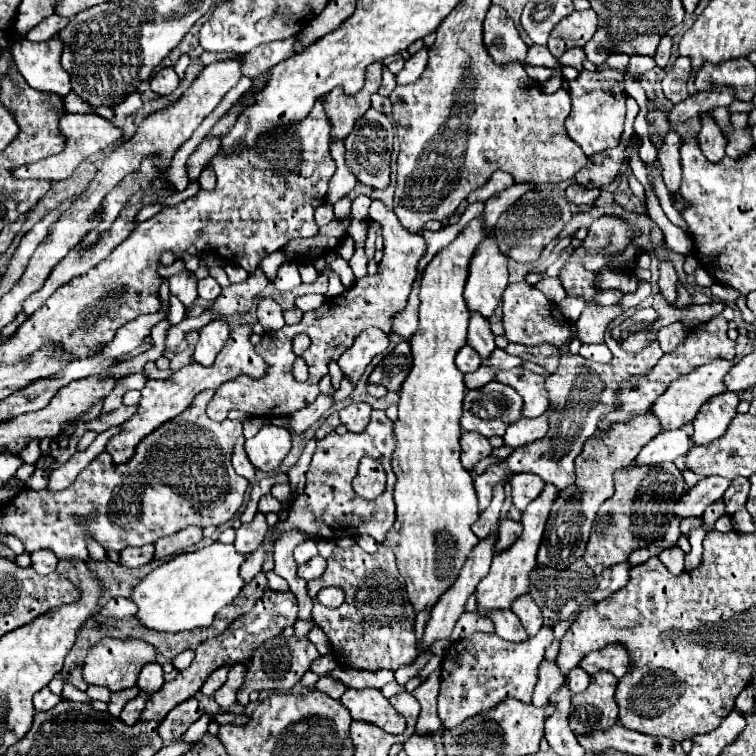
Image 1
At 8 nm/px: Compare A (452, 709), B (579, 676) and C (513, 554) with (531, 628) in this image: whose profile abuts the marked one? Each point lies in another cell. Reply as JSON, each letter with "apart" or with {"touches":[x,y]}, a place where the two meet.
{"A":{"touches":[537,632]},"B":"apart","C":{"touches":[517,598]}}

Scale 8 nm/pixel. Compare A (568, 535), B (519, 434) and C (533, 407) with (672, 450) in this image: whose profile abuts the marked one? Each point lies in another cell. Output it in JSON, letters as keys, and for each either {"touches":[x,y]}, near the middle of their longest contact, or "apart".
{"A":{"touches":[645,445]},"B":"apart","C":"apart"}

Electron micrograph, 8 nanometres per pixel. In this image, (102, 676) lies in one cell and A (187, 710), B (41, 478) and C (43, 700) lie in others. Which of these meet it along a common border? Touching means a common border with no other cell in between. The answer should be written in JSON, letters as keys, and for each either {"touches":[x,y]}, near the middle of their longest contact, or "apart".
{"A":"apart","B":"apart","C":"apart"}

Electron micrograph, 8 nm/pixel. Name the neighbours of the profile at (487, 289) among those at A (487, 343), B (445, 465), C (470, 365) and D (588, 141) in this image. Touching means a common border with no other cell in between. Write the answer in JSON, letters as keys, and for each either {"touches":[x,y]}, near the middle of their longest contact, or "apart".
{"A":{"touches":[482,316]},"B":{"touches":[468,274]},"C":"apart","D":"apart"}

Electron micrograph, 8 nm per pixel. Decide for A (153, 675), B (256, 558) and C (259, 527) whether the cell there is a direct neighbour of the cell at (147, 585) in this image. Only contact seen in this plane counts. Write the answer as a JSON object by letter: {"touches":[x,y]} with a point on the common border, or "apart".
{"A":"apart","B":{"touches":[240,570]},"C":{"touches":[238,550]}}

